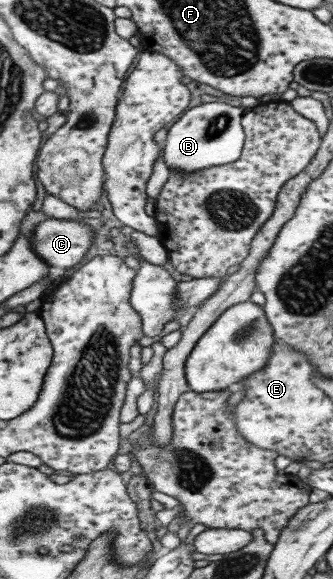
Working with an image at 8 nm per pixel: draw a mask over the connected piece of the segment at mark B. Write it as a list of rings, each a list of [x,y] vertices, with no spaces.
[[[222,102],[189,107],[167,130],[162,142],[162,159],[170,171],[200,171],[234,162],[242,152],[245,134],[241,127],[243,108]]]

